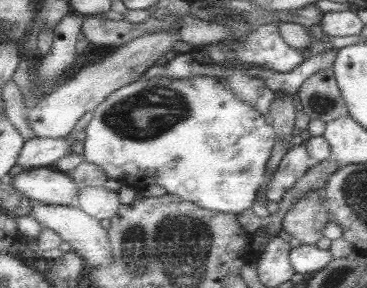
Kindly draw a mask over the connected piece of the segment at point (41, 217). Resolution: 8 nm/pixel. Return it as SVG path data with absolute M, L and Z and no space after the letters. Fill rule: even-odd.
M25 198L25 201L29 201L29 216L33 217L42 227L52 230L62 241L69 244L71 251L81 256L86 269L105 268L111 264L109 240L106 230L101 227L99 221L71 206L44 205L33 202L29 198Z

